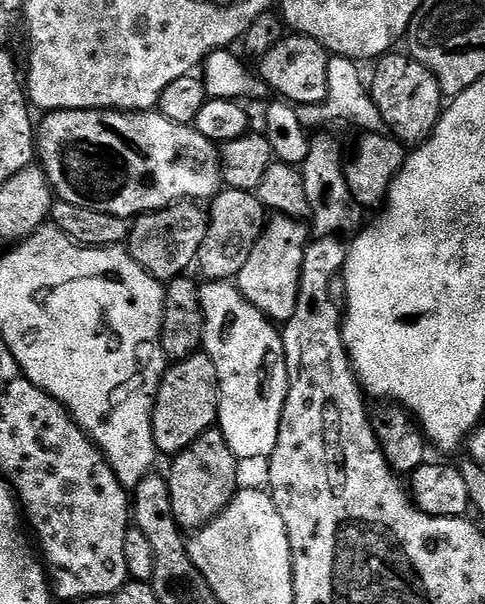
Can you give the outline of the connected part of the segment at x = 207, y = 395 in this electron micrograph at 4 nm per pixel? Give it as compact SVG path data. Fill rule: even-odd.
M204 354L188 356L166 367L157 400L153 404L153 437L158 453L176 454L190 448L217 423L217 371L215 362Z

